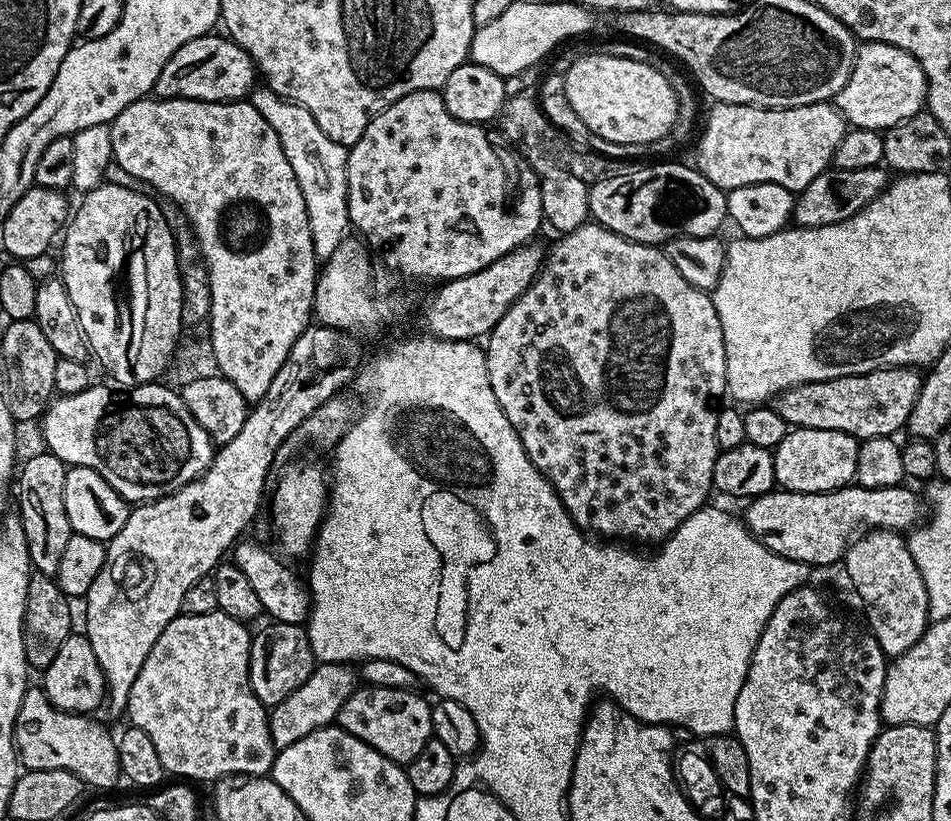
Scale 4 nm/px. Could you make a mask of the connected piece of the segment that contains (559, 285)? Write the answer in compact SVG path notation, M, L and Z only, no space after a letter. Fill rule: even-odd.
M595 222L578 226L578 230L574 230L573 232L565 232L557 240L560 241L553 246L552 252L550 248L544 261L544 266L540 269L540 274L537 276L535 282L521 294L518 302L514 302L514 306L510 306L510 310L506 310L506 314L498 322L498 326L494 326L494 330L488 333L486 337L486 355L488 357L490 386L494 390L494 398L498 398L498 406L502 406L502 410L506 414L510 426L514 426L514 430L518 434L518 438L522 442L522 446L526 450L530 462L534 462L536 469L550 481L553 490L555 490L562 502L562 506L567 510L570 518L578 527L584 529L585 533L595 534L600 538L615 538L620 542L635 542L637 545L652 544L651 546L659 546L672 537L674 530L678 530L678 526L682 526L682 522L686 522L686 518L690 518L690 514L694 514L699 508L705 507L707 500L704 499L707 498L708 492L711 493L713 491L712 475L714 474L714 462L716 461L716 453L718 451L714 442L714 433L716 433L718 427L718 414L720 413L722 404L720 399L725 399L728 390L726 350L724 349L722 326L718 322L716 307L709 293L702 291L700 288L690 286L690 282L686 282L686 278L682 278L682 274L678 274L678 270L674 270L674 262L670 262L670 258L666 258L666 254L659 247L651 244L639 244L633 240L628 240L625 236L614 234L609 228Z

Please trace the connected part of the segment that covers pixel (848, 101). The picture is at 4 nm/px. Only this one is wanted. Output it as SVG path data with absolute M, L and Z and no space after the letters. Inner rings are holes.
M869 40L857 47L854 70L834 104L851 127L883 130L917 116L925 107L927 94L928 82L916 59L898 46Z

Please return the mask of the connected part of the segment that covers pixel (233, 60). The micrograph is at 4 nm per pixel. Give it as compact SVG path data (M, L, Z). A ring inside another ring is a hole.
M209 34L186 42L174 50L174 58L162 66L154 92L162 100L242 100L251 93L258 80L258 69L252 56L227 35Z

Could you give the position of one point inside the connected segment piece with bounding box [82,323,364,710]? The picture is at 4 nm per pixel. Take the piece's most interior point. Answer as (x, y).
(165, 546)

